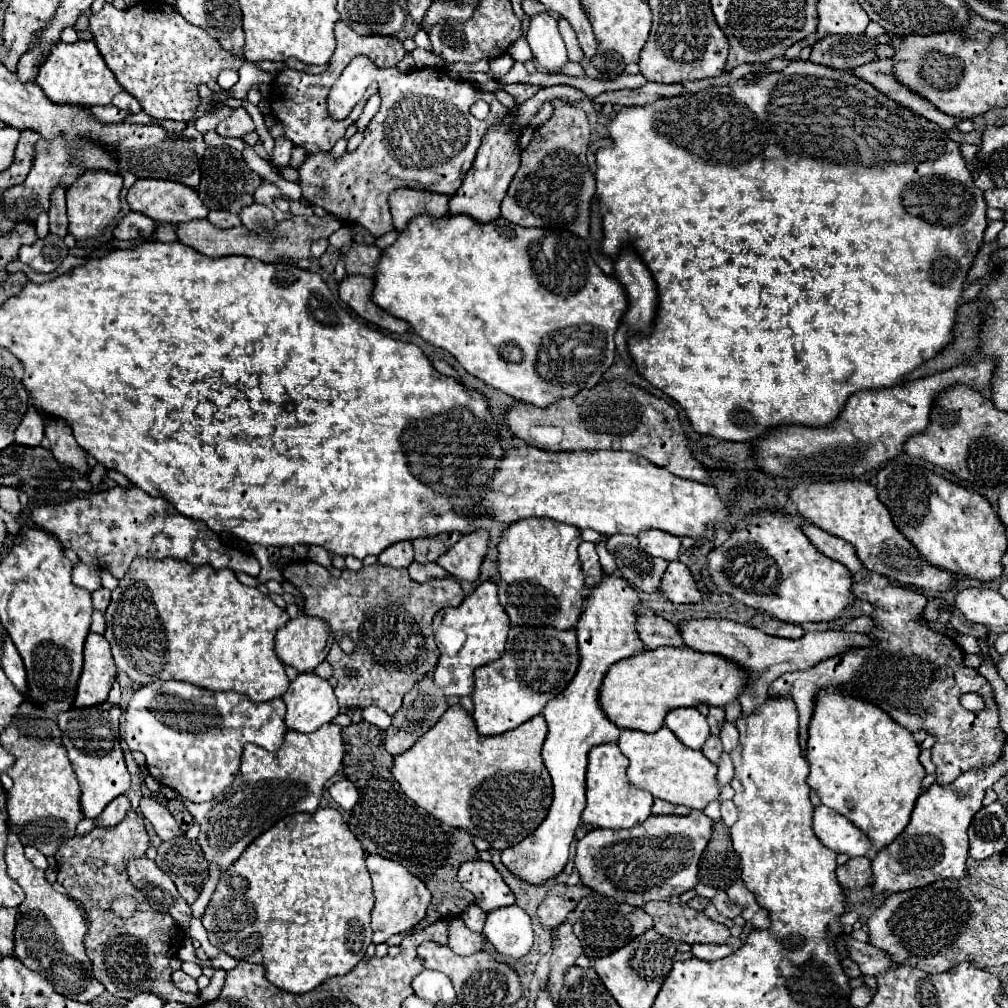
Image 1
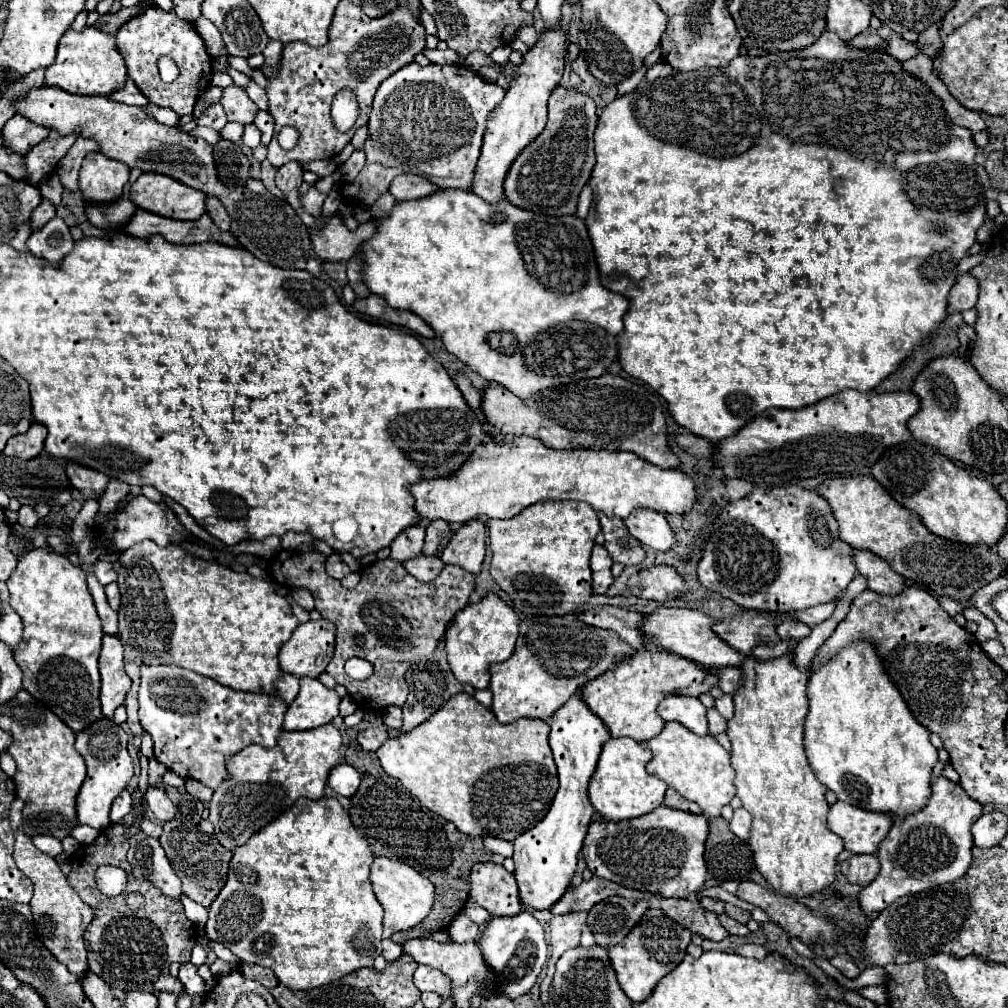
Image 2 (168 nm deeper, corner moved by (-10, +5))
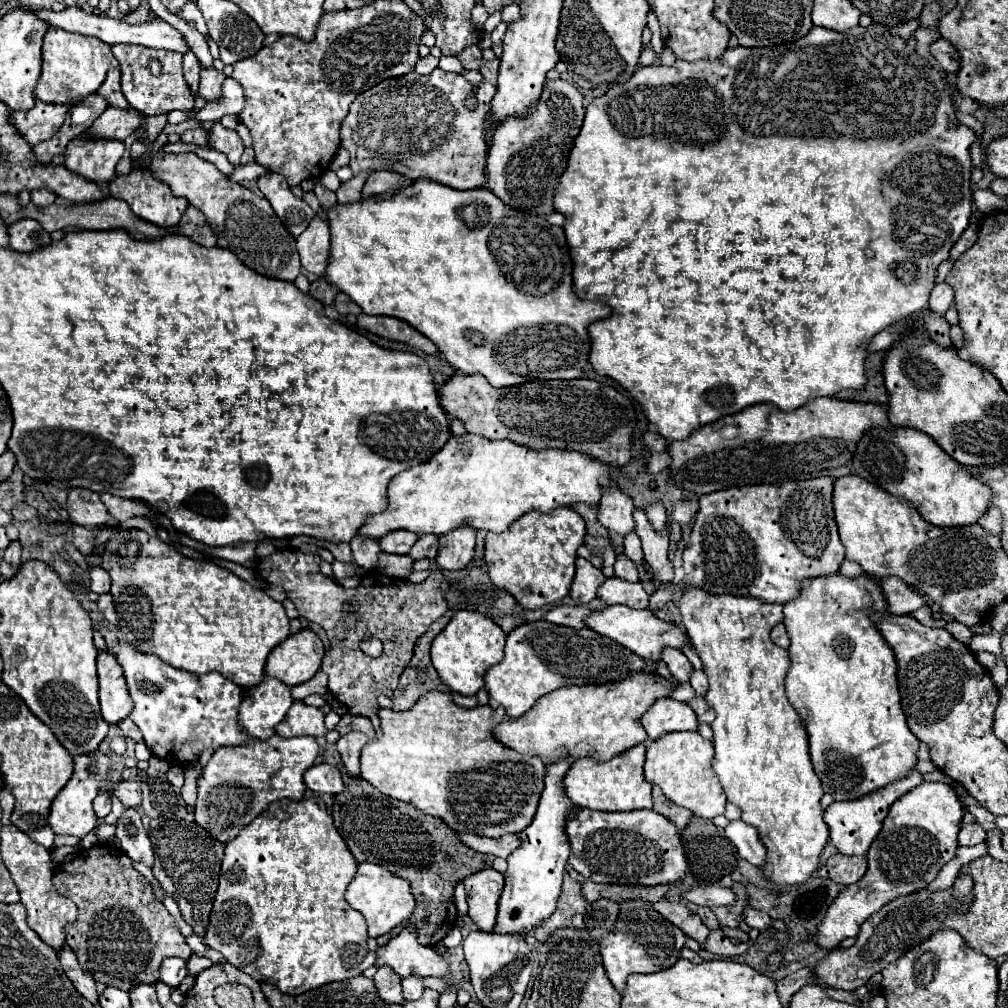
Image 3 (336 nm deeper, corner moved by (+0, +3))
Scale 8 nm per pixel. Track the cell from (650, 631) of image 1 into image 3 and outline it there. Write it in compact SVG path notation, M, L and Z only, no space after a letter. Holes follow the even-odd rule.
M556 606L552 608L544 618L552 624L558 626L570 626L570 628L586 628L586 618L590 616L592 610L588 610L588 606Z

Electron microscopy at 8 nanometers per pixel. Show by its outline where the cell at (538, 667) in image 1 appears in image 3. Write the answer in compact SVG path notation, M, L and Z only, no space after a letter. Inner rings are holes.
M546 620L524 622L516 626L508 638L504 648L504 660L486 670L484 682L490 694L490 708L504 706L510 718L524 716L540 696L568 684L604 684L622 680L636 670L644 670L646 664L640 656L626 650L624 646L600 636L590 628L574 630L550 624Z

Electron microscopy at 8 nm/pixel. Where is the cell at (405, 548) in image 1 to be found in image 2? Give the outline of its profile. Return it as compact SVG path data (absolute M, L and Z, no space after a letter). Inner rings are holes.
M416 524L410 526L406 530L402 530L402 534L398 534L398 538L394 538L394 542L390 544L392 560L398 562L406 562L418 554L422 554L422 546L424 546L424 526Z

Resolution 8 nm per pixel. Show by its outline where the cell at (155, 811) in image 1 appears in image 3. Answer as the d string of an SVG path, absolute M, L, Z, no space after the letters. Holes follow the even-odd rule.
M122 780L112 786L112 794L120 798L126 808L140 808L142 806L142 790L134 780Z

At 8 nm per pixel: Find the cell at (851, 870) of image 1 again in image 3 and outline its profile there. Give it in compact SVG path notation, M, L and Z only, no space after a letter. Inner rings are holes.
M834 854L832 858L828 858L826 862L828 868L828 876L842 886L854 884L858 882L868 868L866 856L844 856L844 854Z

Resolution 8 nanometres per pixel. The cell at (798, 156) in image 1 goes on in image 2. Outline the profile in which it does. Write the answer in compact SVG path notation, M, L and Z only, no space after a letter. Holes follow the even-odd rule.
M824 32L818 38L818 42L814 42L812 46L808 46L804 50L770 52L770 54L764 54L764 56L740 54L728 66L722 66L722 68L702 68L702 70L696 70L696 72L678 72L674 76L660 78L660 80L654 80L654 82L642 82L636 88L636 92L618 96L616 100L612 100L602 110L602 114L598 118L594 140L596 140L596 148L594 148L596 166L594 166L594 172L590 174L588 184L590 184L592 192L596 194L594 196L596 216L588 218L586 226L588 226L592 246L594 246L600 280L604 282L604 286L608 290L622 294L630 302L630 308L624 316L624 330L616 338L616 342L618 342L618 362L628 376L640 378L642 382L652 386L668 402L670 416L674 418L676 424L684 426L686 430L690 430L692 434L696 434L700 438L706 438L708 442L720 442L720 440L736 434L736 430L740 430L754 416L762 414L764 410L768 410L772 406L774 408L796 410L796 408L816 404L818 400L828 398L828 396L832 396L832 394L836 394L844 388L854 388L854 390L860 390L860 392L870 392L872 388L876 388L886 376L890 376L900 366L900 362L916 346L924 346L930 332L946 318L946 296L956 282L956 270L954 268L966 256L968 248L976 242L976 230L986 220L986 198L984 198L984 194L990 188L990 180L988 180L988 174L986 174L984 166L978 166L974 162L976 144L972 140L972 132L968 128L956 126L950 120L948 112L944 110L942 100L926 84L922 84L922 80L918 76L904 70L902 64L896 58L890 58L890 54L886 54L882 50L854 50L854 48L846 46L846 42L840 40L838 34L834 34L834 32Z

